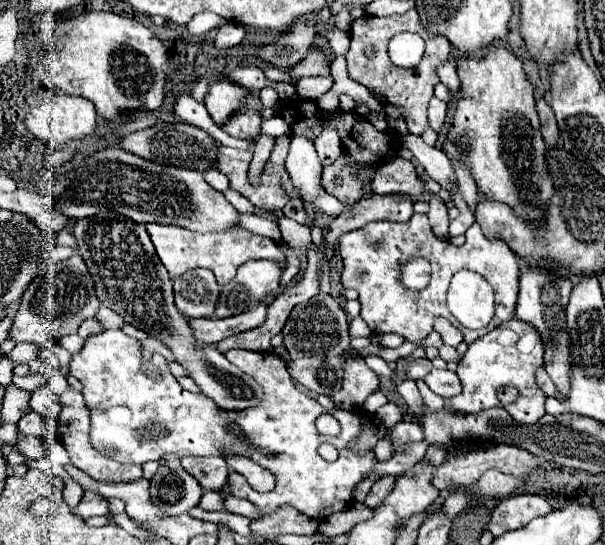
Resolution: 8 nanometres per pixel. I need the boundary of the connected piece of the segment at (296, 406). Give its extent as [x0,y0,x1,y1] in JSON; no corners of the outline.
[70,329,376,521]

